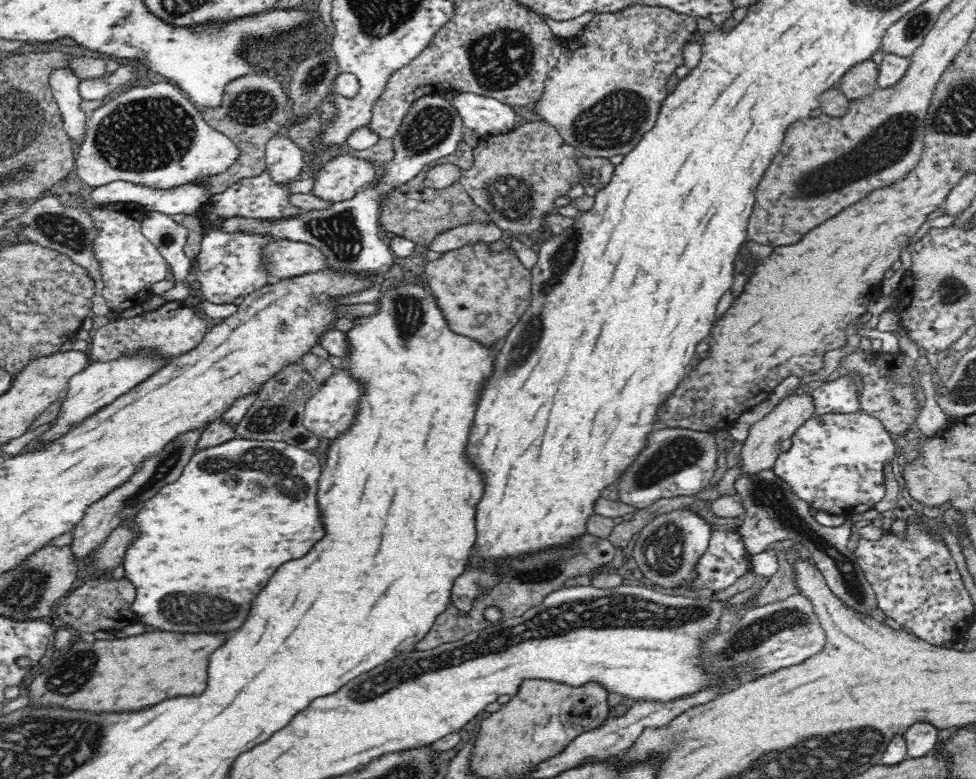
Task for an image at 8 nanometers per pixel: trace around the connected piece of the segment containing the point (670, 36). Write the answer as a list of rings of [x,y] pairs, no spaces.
[[[635,4],[619,10],[618,13],[598,13],[588,23],[588,26],[586,26],[580,36],[560,40],[560,58],[556,66],[554,66],[554,69],[548,72],[545,78],[543,95],[534,102],[534,108],[532,108],[532,110],[534,110],[538,116],[542,116],[542,121],[546,121],[550,126],[553,126],[561,134],[564,142],[567,142],[570,146],[575,146],[577,152],[580,152],[582,156],[610,158],[611,156],[616,156],[616,154],[628,154],[628,152],[640,142],[644,134],[652,130],[652,127],[656,124],[660,107],[663,105],[663,100],[668,95],[665,87],[666,82],[668,82],[668,77],[675,74],[675,70],[679,66],[684,65],[682,47],[686,43],[697,41],[700,38],[698,29],[696,17],[691,17],[666,7]]]

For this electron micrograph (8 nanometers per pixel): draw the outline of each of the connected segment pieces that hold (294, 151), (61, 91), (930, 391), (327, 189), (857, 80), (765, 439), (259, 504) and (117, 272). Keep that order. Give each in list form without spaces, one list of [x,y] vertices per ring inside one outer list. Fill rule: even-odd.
[[[274,135],[265,146],[265,170],[269,170],[274,182],[289,183],[295,180],[305,166],[303,150],[288,137]]]
[[[67,67],[52,71],[49,83],[61,112],[64,132],[71,138],[74,146],[81,146],[85,138],[87,114],[80,108],[83,101],[79,93],[80,79]]]
[[[924,386],[923,391],[926,395],[926,403],[914,422],[913,434],[923,434],[932,438],[947,428],[948,420],[935,400],[936,388]]]
[[[341,155],[313,172],[312,194],[328,202],[350,200],[366,184],[375,179],[375,166],[371,160]]]
[[[868,59],[844,74],[840,80],[841,91],[850,100],[868,96],[879,88],[877,85],[878,75],[878,64],[875,64],[872,59]]]
[[[801,393],[788,395],[761,420],[751,425],[749,434],[741,448],[742,473],[753,475],[761,470],[773,468],[776,459],[780,456],[780,442],[791,438],[792,434],[814,415],[813,396]]]
[[[236,437],[218,446],[197,450],[183,468],[182,474],[174,482],[160,488],[152,498],[137,509],[132,520],[125,522],[138,526],[142,530],[138,534],[138,540],[132,546],[128,546],[123,560],[124,576],[136,586],[136,600],[131,604],[131,612],[138,614],[140,622],[154,628],[170,630],[170,632],[178,632],[178,630],[180,632],[230,632],[240,628],[248,616],[250,602],[266,586],[266,582],[276,572],[276,568],[290,558],[304,556],[324,536],[320,512],[316,506],[316,484],[320,476],[320,468],[322,465],[314,454],[308,454],[306,450],[290,446],[286,442],[273,440],[248,440]]]
[[[132,202],[86,206],[97,228],[93,255],[100,265],[105,304],[114,313],[141,305],[150,295],[152,284],[165,280],[168,263],[159,250],[142,234],[141,222],[148,210]]]

